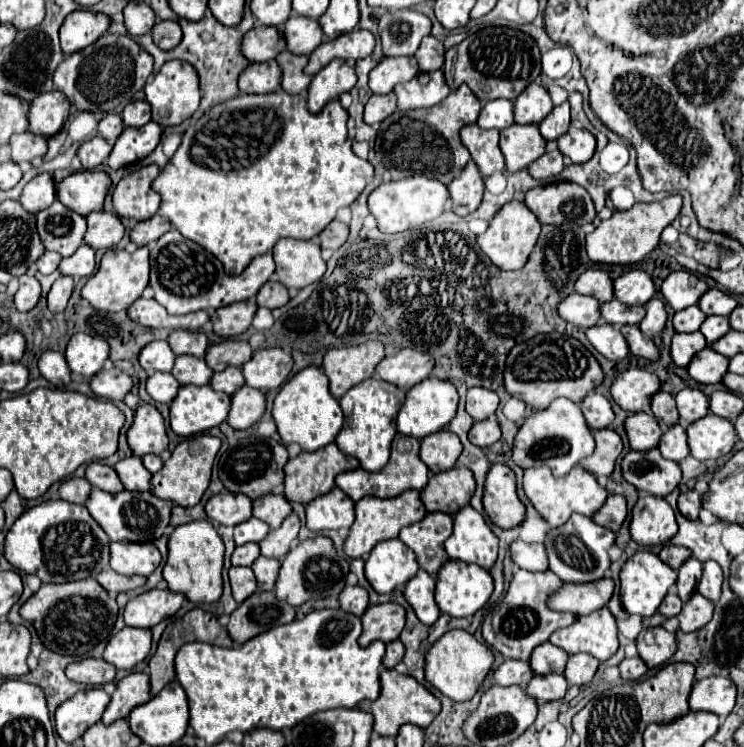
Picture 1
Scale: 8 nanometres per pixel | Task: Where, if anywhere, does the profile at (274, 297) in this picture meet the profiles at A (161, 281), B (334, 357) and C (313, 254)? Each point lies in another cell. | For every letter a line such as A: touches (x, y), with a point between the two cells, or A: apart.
A: touches (261, 287)
B: apart
C: touches (281, 283)

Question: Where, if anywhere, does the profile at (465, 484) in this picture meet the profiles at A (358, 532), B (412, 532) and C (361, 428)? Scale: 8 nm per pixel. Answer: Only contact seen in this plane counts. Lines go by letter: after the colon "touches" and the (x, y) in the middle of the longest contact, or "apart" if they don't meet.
A: touches (422, 502)
B: touches (443, 512)
C: apart

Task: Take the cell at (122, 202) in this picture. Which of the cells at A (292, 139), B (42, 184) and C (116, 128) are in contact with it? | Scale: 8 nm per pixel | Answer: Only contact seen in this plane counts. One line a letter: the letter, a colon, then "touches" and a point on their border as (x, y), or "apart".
A: touches (157, 191)
B: apart
C: apart

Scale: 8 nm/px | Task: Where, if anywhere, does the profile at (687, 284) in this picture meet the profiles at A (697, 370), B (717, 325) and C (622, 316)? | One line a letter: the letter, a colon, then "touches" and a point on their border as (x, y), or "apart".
A: apart
B: apart
C: apart

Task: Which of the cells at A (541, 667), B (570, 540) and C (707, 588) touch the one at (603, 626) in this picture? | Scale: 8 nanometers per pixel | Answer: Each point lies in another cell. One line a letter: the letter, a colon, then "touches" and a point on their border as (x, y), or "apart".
A: touches (559, 647)
B: apart
C: apart

